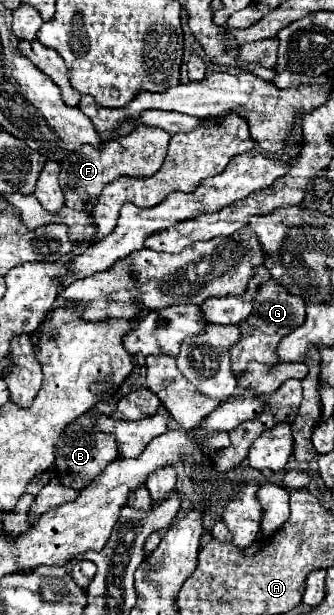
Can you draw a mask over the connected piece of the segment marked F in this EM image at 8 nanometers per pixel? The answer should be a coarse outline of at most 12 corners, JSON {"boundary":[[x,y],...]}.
{"boundary":[[137,126],[63,162],[65,206],[91,212],[121,176],[153,176],[171,134]]}

